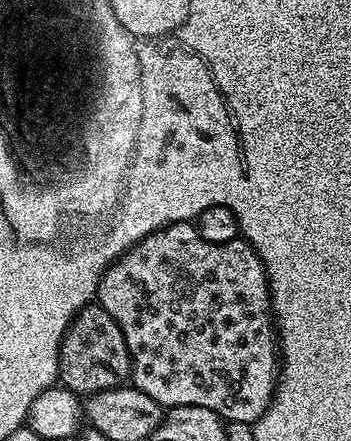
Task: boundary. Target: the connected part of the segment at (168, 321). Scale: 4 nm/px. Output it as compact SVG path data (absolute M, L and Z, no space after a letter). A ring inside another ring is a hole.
M171 222L161 230L153 230L135 246L117 258L105 271L100 280L98 304L122 328L122 336L126 336L128 351L132 357L131 385L146 392L150 400L160 406L197 406L210 408L225 423L247 422L254 424L266 412L276 391L276 384L280 372L280 355L278 353L278 327L272 312L272 290L268 286L268 273L262 260L257 256L256 249L245 242L243 237L237 236L226 244L210 244L210 240L202 240L192 222Z

